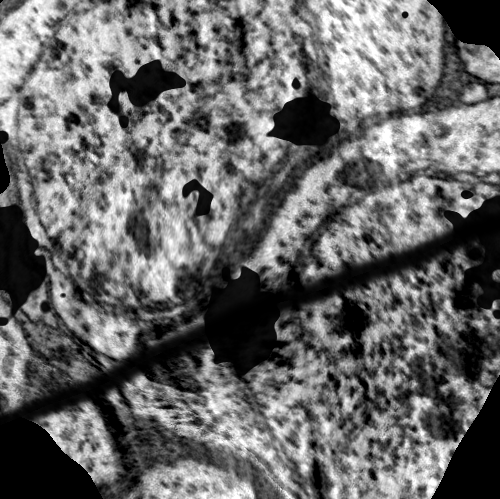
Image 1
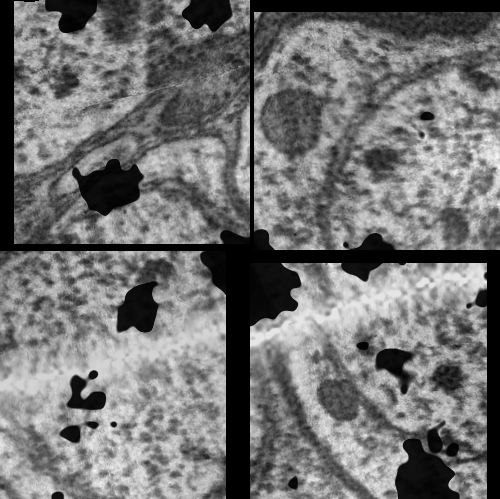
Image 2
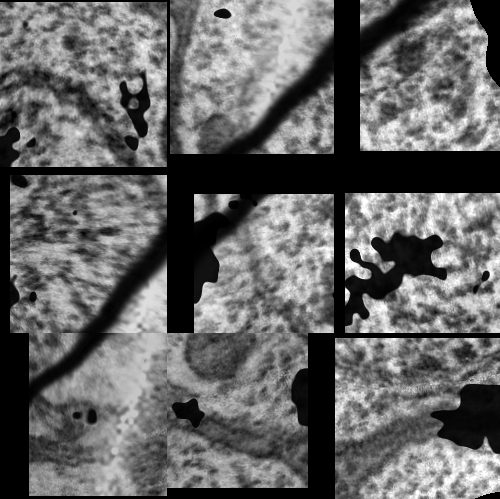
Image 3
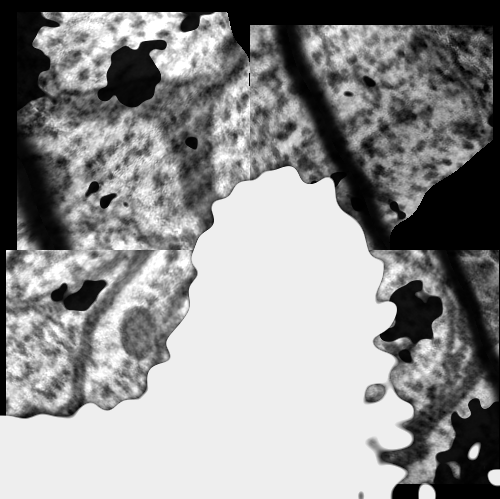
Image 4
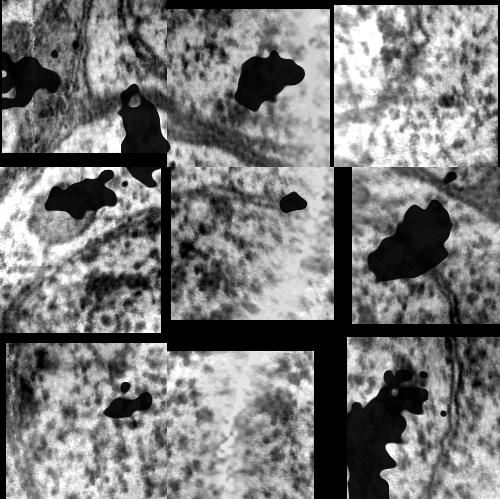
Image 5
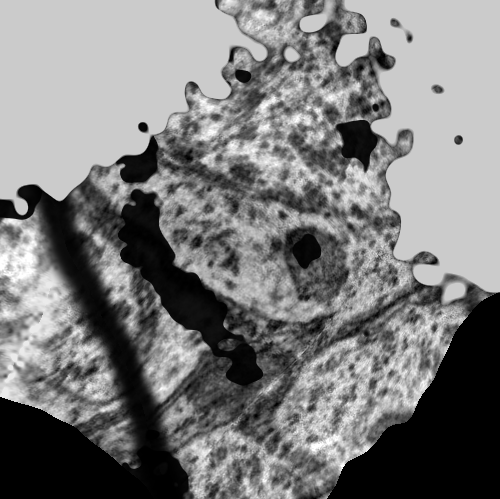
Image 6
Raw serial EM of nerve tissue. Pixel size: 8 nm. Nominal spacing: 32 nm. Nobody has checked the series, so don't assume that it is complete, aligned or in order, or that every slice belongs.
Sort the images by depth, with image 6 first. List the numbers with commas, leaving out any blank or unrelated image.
6, 5, 3, 4, 2, 1

